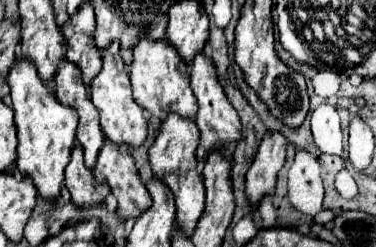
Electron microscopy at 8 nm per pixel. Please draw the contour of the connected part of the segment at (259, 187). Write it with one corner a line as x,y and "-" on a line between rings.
267,132
255,160
247,172
247,196
251,204
259,204
263,194
273,194
277,172
283,168
287,138
281,132

